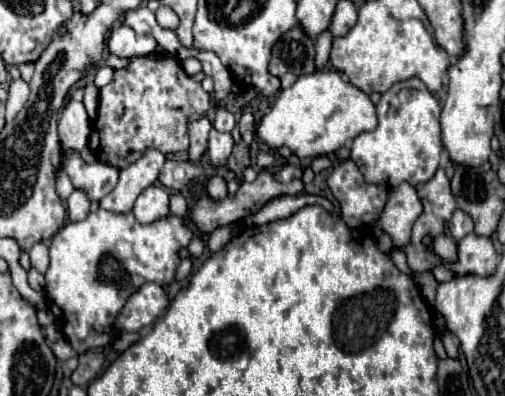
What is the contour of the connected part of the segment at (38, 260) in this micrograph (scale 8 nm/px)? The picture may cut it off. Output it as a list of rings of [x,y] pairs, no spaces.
[[[38,243],[30,249],[30,263],[36,271],[46,273],[46,269],[48,269],[48,247],[44,243]]]

